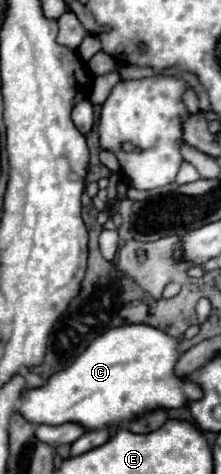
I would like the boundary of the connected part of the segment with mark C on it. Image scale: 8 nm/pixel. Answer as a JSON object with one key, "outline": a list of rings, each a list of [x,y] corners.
{"outline":[[[130,324],[130,326],[112,328],[104,332],[102,336],[98,336],[80,356],[76,356],[72,366],[56,372],[42,388],[26,390],[22,406],[20,406],[20,414],[32,424],[58,426],[64,422],[78,422],[88,430],[98,430],[110,424],[118,426],[124,420],[150,412],[156,406],[180,408],[190,400],[202,398],[202,390],[196,384],[192,384],[188,378],[174,376],[174,364],[178,358],[180,358],[178,342],[158,328],[152,328],[146,324]]]}

